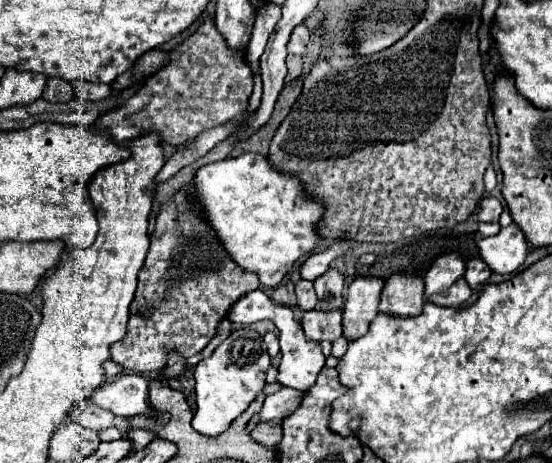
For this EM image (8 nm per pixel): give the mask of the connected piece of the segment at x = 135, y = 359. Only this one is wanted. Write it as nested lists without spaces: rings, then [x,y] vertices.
[[[182,187],[170,203],[166,203],[156,219],[156,229],[150,235],[150,249],[144,261],[144,267],[138,275],[138,291],[134,303],[130,305],[128,331],[122,341],[110,347],[110,353],[116,363],[134,373],[158,373],[166,365],[166,351],[176,349],[186,357],[202,351],[216,333],[216,325],[234,301],[238,301],[246,291],[258,289],[260,281],[256,275],[242,271],[232,259],[222,251],[216,235],[206,227],[204,219],[196,207],[188,201],[188,189]]]

